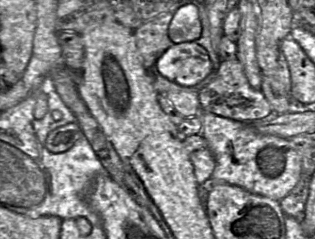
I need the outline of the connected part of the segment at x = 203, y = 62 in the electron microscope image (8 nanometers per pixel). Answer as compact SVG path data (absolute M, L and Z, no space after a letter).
M194 41L174 44L156 63L163 77L184 87L203 81L211 73L212 65L206 49Z

